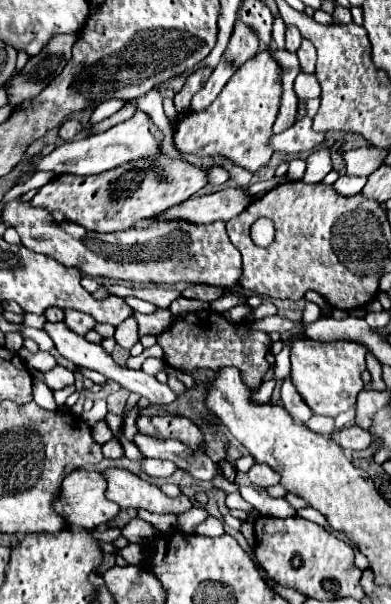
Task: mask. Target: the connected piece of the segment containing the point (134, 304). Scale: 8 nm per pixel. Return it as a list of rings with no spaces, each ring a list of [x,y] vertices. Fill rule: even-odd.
[[[124,297],[124,301],[138,313],[152,313],[156,309],[156,305],[148,303],[148,301],[142,301],[142,299],[136,299],[136,297]]]

